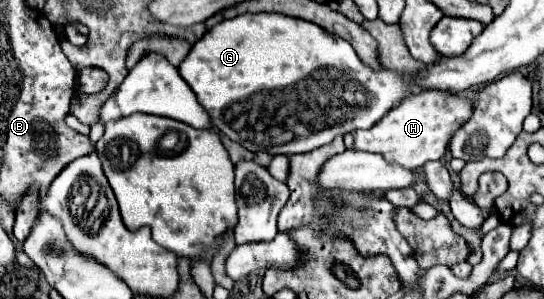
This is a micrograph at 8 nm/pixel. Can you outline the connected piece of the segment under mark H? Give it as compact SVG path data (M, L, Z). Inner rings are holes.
M422 90L418 94L406 96L398 106L392 108L380 122L368 130L354 132L356 150L384 154L388 162L408 166L410 170L422 168L430 160L440 160L446 152L446 146L452 134L470 120L474 104L470 98L444 92L444 90Z

